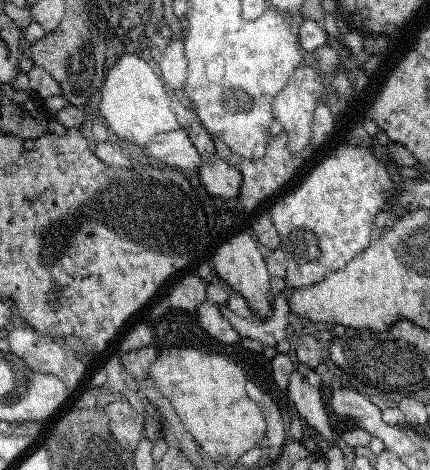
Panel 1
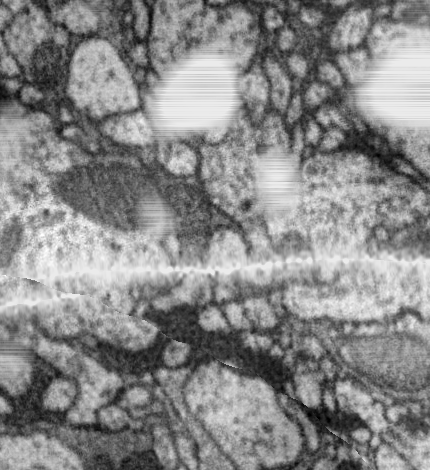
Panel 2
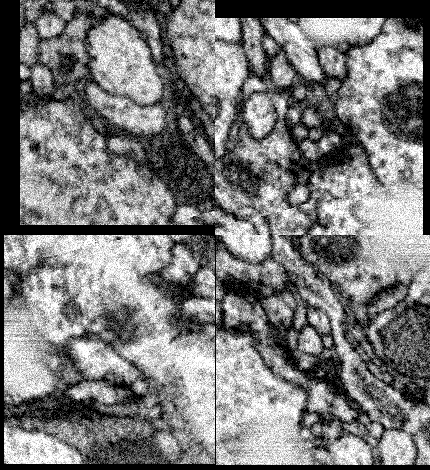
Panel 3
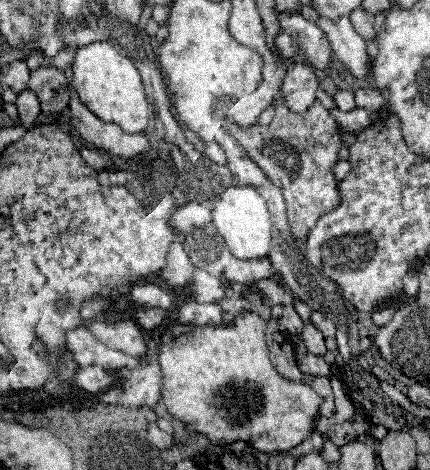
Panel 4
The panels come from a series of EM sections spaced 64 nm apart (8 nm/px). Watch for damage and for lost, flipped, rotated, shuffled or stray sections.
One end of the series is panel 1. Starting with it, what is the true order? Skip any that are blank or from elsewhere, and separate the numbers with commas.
1, 2, 3, 4

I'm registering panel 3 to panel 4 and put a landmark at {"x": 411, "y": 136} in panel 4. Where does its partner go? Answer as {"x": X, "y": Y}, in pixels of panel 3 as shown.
{"x": 373, "y": 163}

